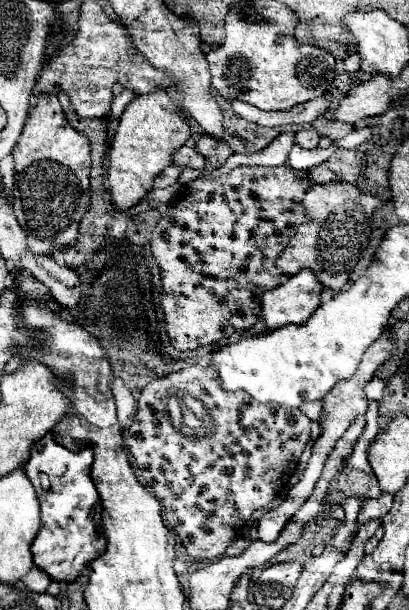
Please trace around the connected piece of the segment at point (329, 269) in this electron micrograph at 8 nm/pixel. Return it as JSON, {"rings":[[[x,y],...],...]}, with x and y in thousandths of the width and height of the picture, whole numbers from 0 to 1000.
{"rings":[[[807,298],[773,302],[743,321],[743,341],[753,348],[753,364],[733,367],[724,384],[709,390],[704,403],[689,410],[675,436],[714,452],[738,439],[778,449],[787,466],[812,475],[836,475],[856,459],[856,449],[885,416],[895,413],[910,387],[910,354],[914,344],[934,338],[934,328],[905,318],[885,318],[866,302]]]}

